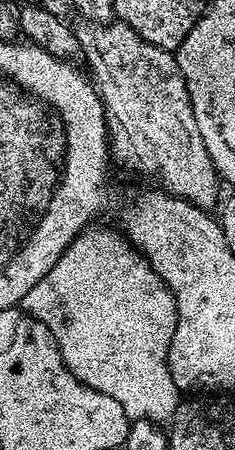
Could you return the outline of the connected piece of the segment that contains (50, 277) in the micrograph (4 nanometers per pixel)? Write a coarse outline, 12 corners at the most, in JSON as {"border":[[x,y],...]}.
{"border":[[87,227],[20,307],[132,421],[174,418],[174,294]]}

